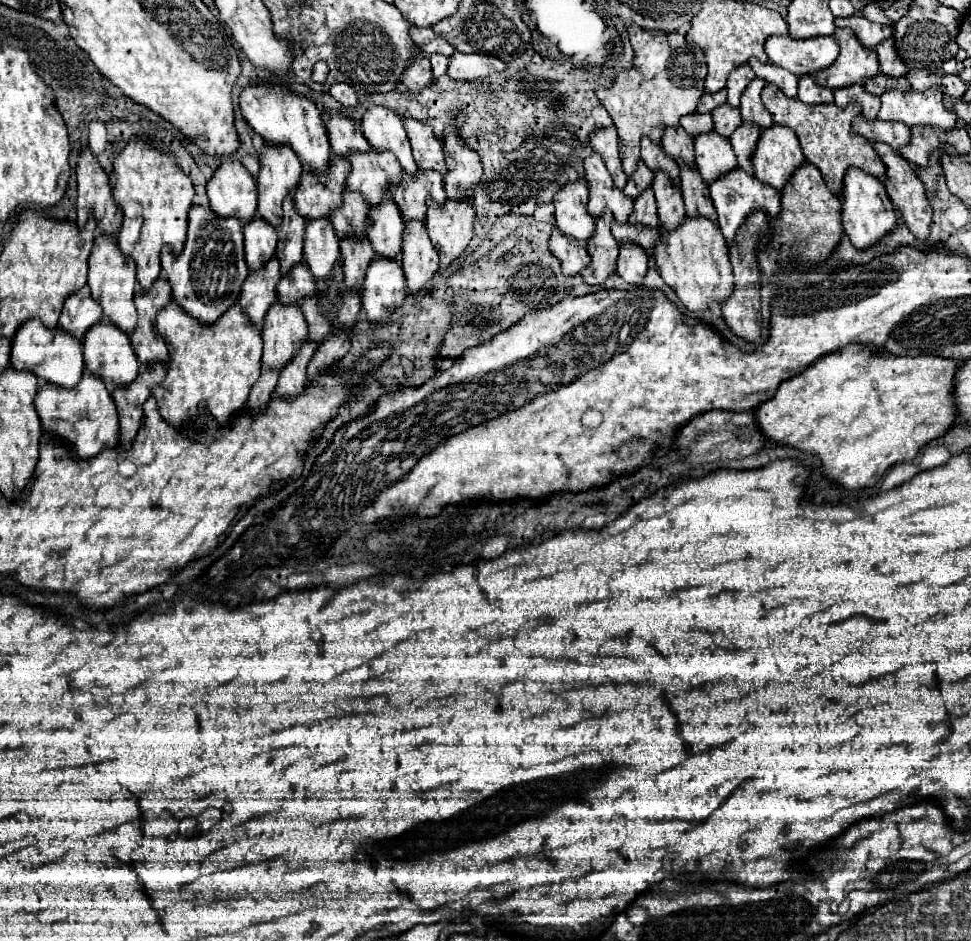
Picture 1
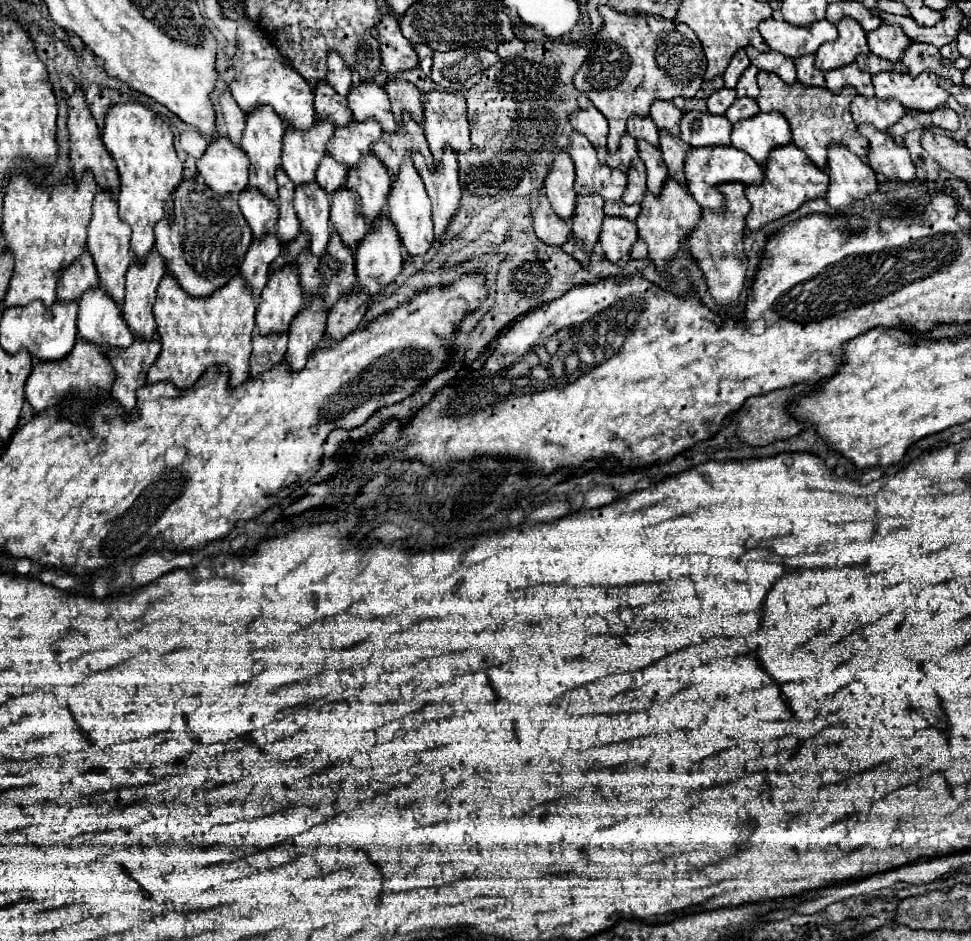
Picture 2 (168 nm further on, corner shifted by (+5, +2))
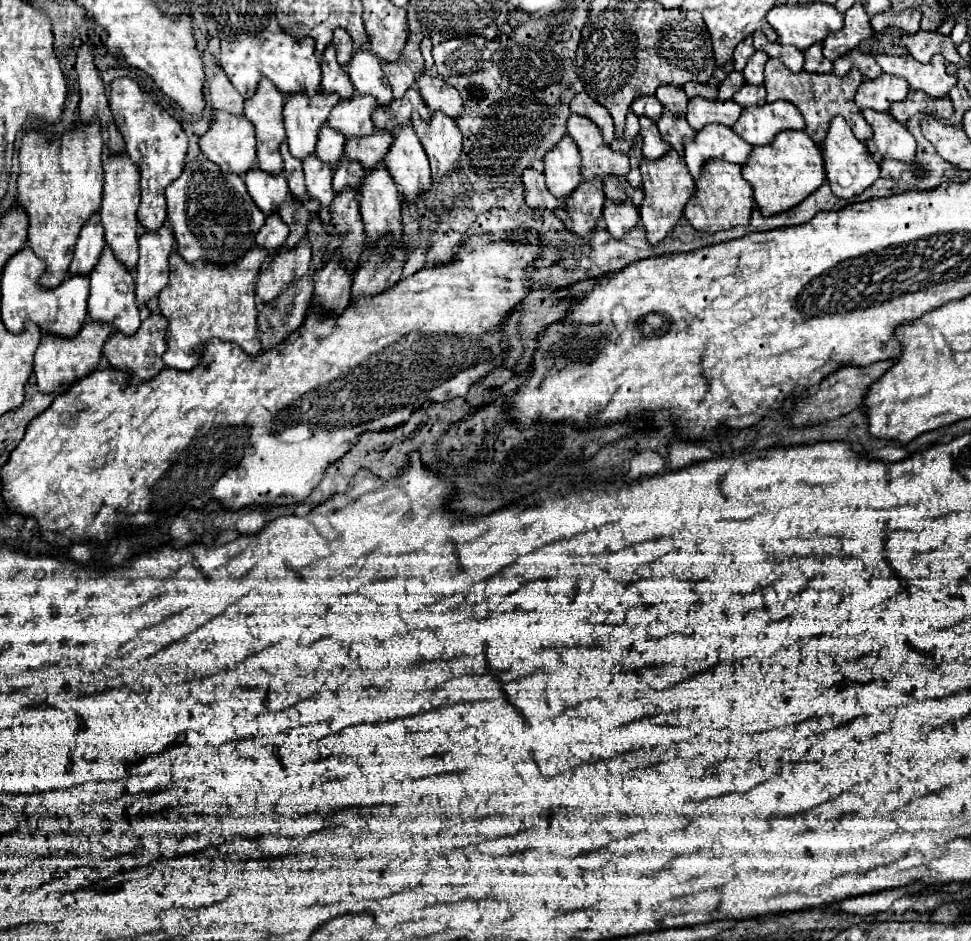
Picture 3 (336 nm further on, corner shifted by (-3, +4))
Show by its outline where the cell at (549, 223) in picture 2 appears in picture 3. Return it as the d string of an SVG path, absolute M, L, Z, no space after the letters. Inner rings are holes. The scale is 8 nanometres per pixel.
M526 169L522 173L522 181L526 187L526 203L532 209L548 209L548 211L556 211L562 209L564 203L560 203L560 199L552 199L552 193L548 191L546 183L544 183L544 175L538 173L536 169Z

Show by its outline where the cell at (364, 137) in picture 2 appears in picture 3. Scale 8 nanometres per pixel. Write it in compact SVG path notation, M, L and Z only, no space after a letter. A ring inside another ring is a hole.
M354 95L352 99L344 99L340 101L334 109L332 115L328 119L328 125L334 131L340 131L346 139L360 139L360 137L368 137L374 131L374 123L372 123L372 111L378 107L376 99L368 97L360 97Z

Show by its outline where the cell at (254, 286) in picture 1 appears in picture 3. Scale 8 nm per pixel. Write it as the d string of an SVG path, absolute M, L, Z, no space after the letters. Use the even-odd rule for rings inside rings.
M274 215L272 219L266 219L262 231L256 235L256 245L266 249L268 257L272 257L284 245L286 237L288 237L286 223L280 219L280 215Z

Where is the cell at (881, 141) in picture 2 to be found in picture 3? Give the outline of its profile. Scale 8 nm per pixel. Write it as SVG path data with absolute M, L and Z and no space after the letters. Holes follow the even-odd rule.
M862 109L862 115L874 131L874 137L866 141L866 147L872 153L874 161L880 163L882 157L888 157L912 163L912 159L916 157L916 141L904 125L896 123L890 113Z

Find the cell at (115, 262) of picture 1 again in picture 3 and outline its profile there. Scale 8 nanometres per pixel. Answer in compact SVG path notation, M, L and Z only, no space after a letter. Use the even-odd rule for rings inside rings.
M120 155L120 159L106 159L104 157L104 195L102 195L102 207L100 207L100 219L106 233L106 245L112 249L114 257L124 263L128 271L136 269L138 263L138 221L136 221L136 209L140 205L140 185L138 185L138 169L130 159Z

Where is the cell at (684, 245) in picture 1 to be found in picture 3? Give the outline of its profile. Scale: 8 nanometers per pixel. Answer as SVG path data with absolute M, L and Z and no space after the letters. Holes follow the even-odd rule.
M670 151L658 161L644 159L640 165L642 171L642 189L644 189L644 201L640 207L640 217L646 227L646 237L650 243L660 243L680 221L682 211L686 203L696 195L696 183L692 183L692 177L688 175L688 169L684 167L684 159Z

